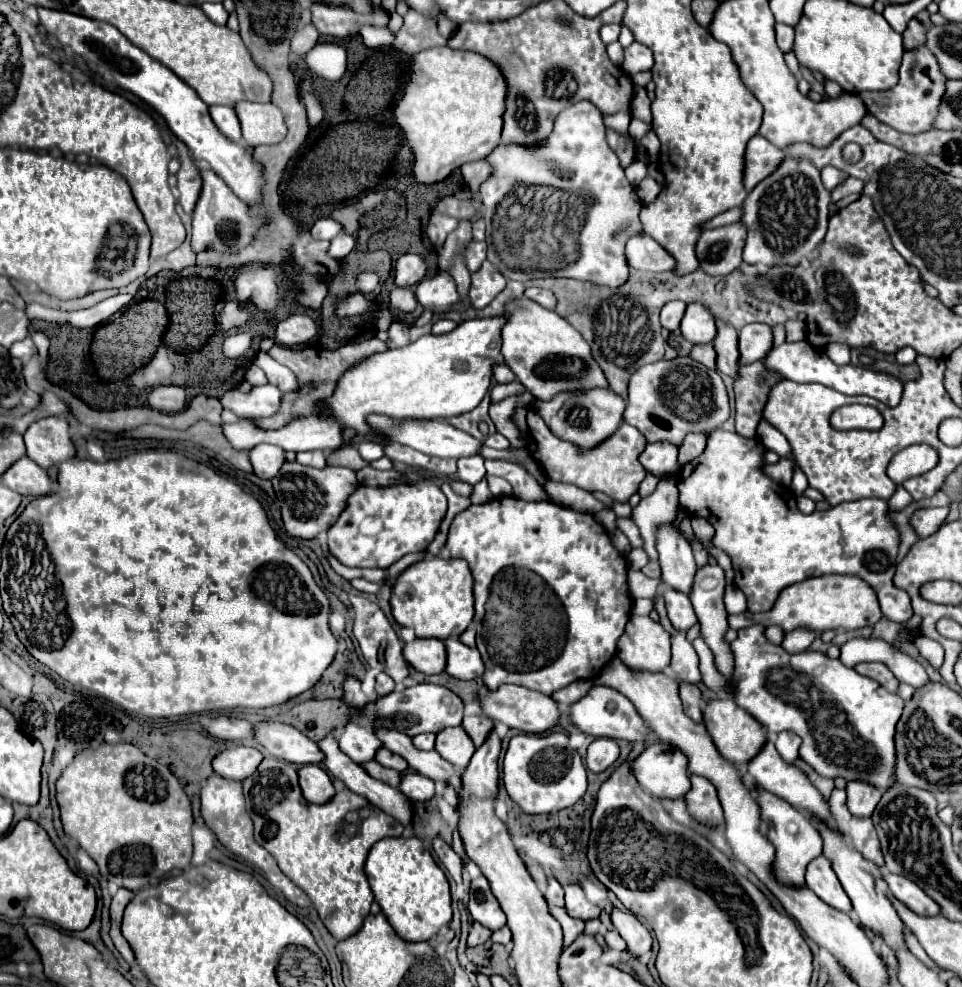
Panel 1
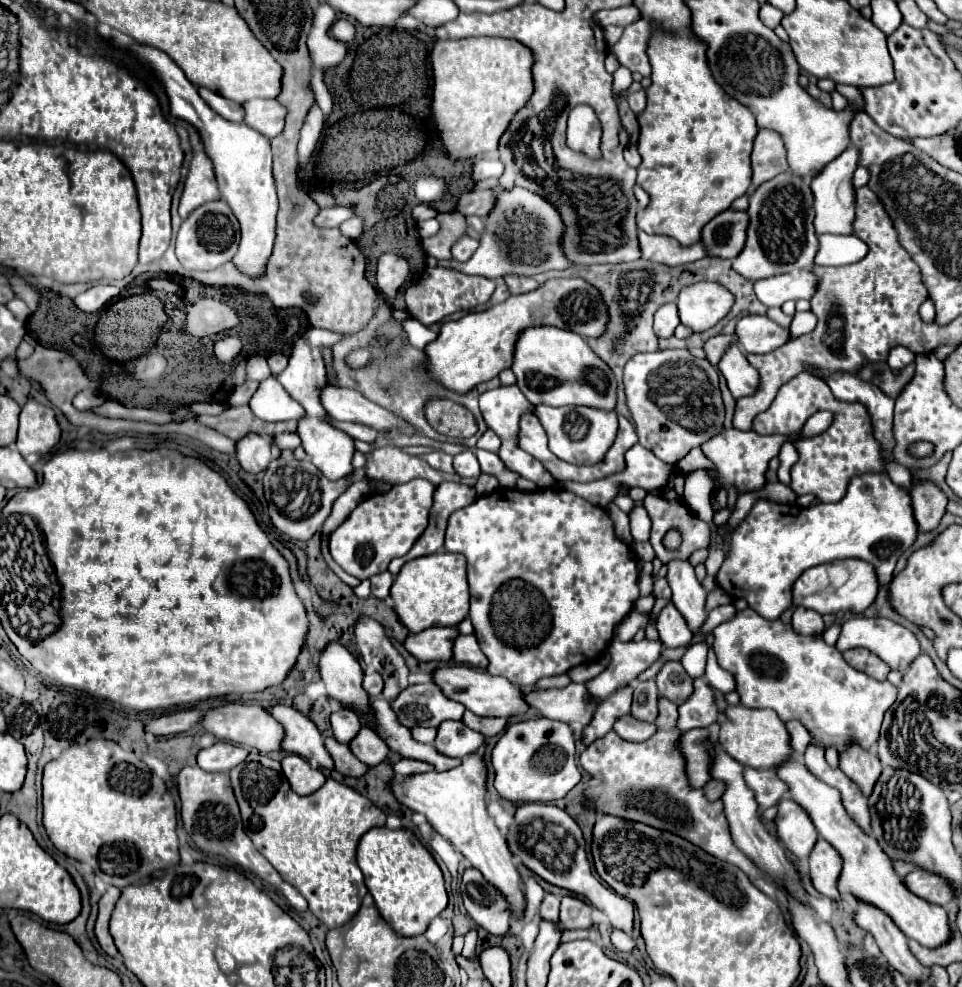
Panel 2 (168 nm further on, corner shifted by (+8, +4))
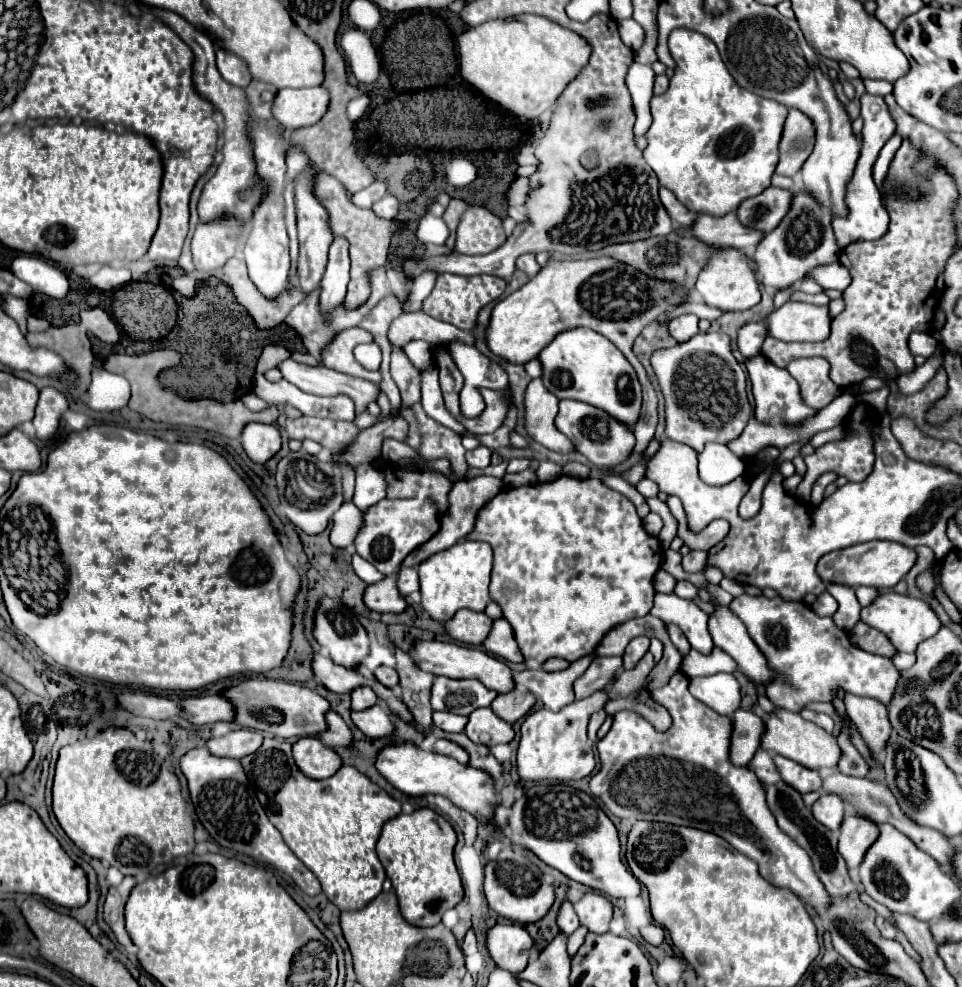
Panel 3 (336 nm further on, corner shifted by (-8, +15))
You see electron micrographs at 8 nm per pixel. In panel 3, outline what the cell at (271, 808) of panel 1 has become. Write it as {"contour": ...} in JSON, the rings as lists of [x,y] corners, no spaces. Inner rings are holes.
{"contour":[[[264,738],[264,744],[254,754],[242,758],[242,766],[254,784],[256,794],[266,808],[266,814],[270,816],[270,822],[282,832],[290,850],[316,874],[324,894],[332,904],[336,904],[340,910],[360,910],[382,892],[386,874],[376,854],[376,840],[384,822],[400,814],[400,802],[396,802],[386,794],[386,790],[370,782],[352,766],[342,766],[334,776],[326,780],[312,780],[304,776],[292,760],[292,744],[278,738]],[[274,782],[284,784],[274,792]]]}

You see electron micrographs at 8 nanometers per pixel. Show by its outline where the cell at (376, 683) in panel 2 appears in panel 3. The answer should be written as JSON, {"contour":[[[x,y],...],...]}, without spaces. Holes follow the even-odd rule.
{"contour":[[[380,666],[374,670],[374,676],[378,678],[378,682],[382,682],[386,688],[394,688],[398,686],[398,674],[394,668],[388,668],[388,666]]]}

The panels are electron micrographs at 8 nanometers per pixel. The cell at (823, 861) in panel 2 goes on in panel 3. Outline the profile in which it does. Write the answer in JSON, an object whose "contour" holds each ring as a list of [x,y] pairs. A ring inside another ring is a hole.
{"contour":[[[846,814],[844,822],[840,826],[840,838],[838,838],[838,850],[844,856],[848,868],[856,868],[870,844],[880,834],[878,824],[866,816],[860,814]]]}

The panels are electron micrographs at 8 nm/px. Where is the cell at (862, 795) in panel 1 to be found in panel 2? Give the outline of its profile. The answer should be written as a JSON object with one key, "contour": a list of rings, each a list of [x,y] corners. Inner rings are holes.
{"contour":[[[852,745],[844,753],[840,753],[840,769],[844,771],[844,775],[848,775],[848,779],[852,779],[852,783],[860,785],[860,791],[868,797],[872,793],[872,787],[876,785],[876,779],[880,777],[882,765],[876,753]]]}

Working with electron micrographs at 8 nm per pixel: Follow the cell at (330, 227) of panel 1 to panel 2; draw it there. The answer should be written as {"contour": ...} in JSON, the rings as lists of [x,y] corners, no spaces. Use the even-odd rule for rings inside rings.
{"contour":[[[326,207],[316,215],[316,225],[318,227],[340,227],[340,223],[344,223],[346,219],[350,219],[354,215],[354,211],[350,207]]]}

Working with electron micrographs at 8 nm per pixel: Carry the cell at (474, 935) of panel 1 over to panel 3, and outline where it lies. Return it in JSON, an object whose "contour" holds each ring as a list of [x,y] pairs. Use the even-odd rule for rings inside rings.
{"contour":[[[468,930],[466,932],[466,936],[464,936],[464,942],[462,942],[462,952],[464,952],[464,956],[468,958],[468,956],[474,956],[478,950],[476,950],[476,938],[474,938],[474,932],[472,930]]]}

